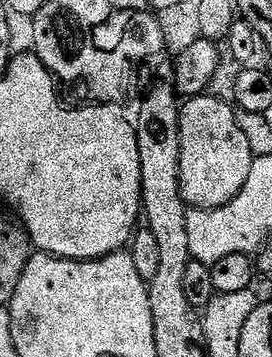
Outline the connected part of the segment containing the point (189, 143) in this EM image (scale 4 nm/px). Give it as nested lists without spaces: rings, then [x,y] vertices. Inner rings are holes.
[[[211,95],[192,96],[179,110],[181,194],[191,208],[220,208],[233,202],[256,158],[237,122],[236,109]]]

